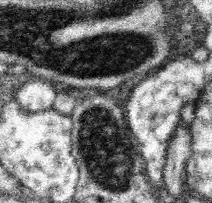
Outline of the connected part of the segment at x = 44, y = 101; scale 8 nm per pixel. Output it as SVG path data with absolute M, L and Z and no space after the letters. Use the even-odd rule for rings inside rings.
M39 76L24 78L16 94L19 105L25 111L31 112L51 108L56 96L57 90L55 90L54 82Z

